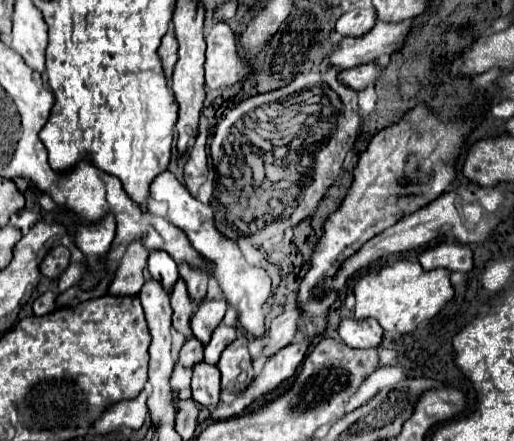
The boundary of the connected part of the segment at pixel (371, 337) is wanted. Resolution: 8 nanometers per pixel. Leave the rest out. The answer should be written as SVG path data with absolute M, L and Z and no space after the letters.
M344 319L340 323L340 337L352 349L372 349L382 343L382 327L376 319Z

